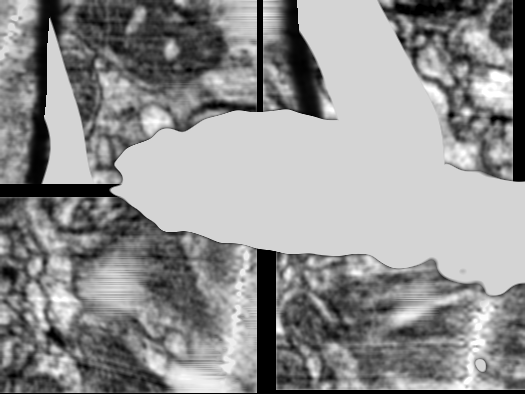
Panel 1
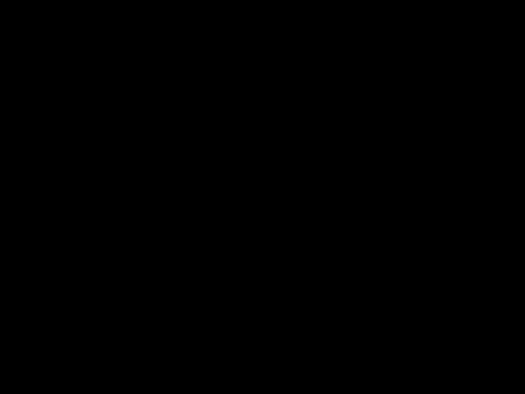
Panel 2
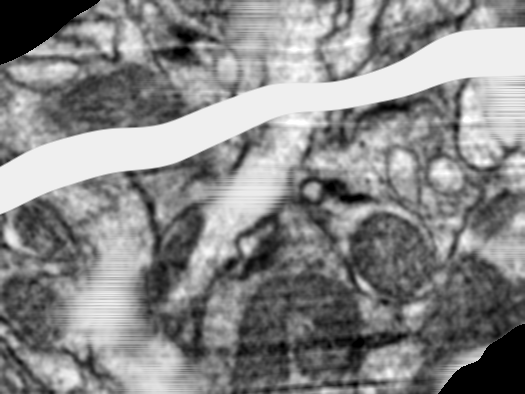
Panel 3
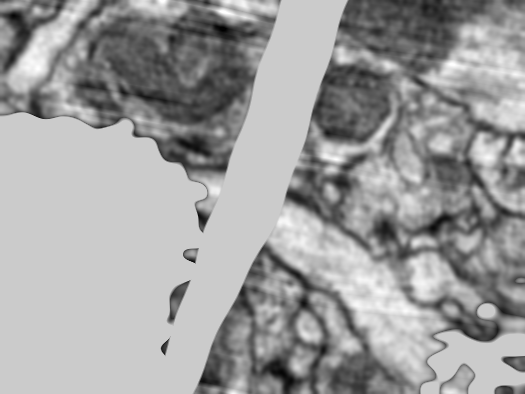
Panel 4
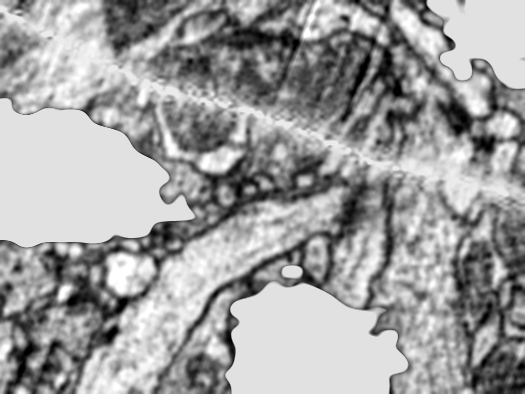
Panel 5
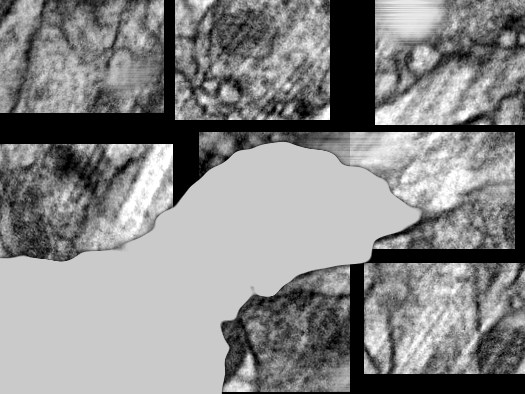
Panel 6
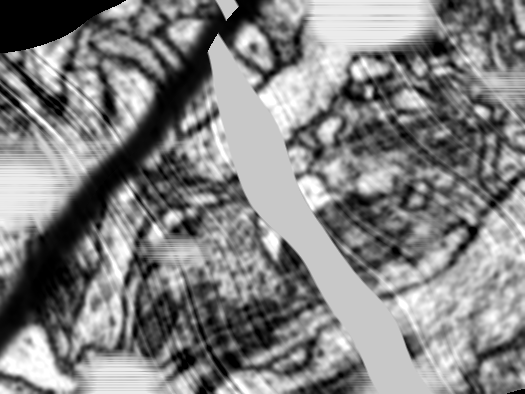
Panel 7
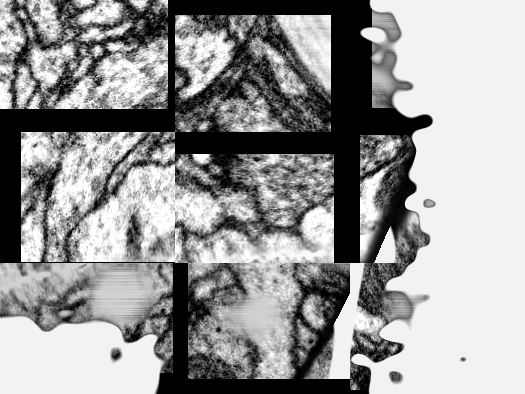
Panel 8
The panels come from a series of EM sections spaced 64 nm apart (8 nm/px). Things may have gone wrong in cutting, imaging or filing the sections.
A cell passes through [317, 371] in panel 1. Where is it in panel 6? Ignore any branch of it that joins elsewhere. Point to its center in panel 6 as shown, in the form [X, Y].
[497, 296]

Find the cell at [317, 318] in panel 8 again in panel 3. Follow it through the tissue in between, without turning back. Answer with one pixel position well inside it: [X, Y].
[345, 50]

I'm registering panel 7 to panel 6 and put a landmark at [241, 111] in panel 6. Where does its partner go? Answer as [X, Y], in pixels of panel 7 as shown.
[417, 76]

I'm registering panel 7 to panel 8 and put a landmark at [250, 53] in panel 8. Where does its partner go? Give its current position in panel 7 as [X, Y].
[136, 347]

